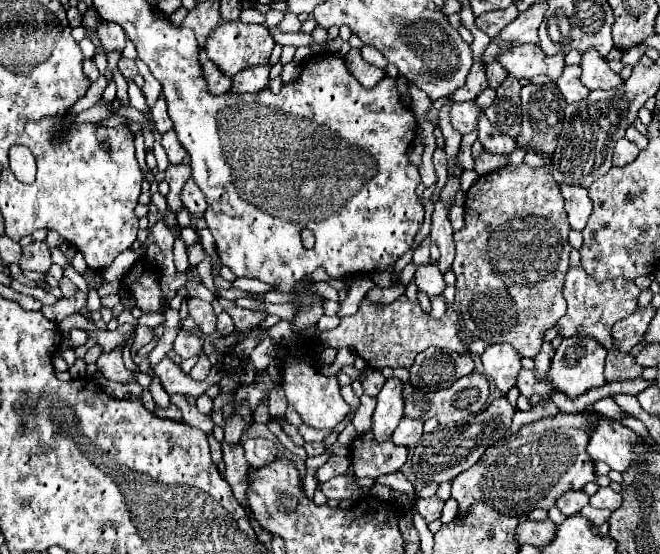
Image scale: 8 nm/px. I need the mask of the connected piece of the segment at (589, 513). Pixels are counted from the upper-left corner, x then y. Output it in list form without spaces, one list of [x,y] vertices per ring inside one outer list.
[[[585,506],[585,508],[581,510],[581,516],[589,518],[589,520],[591,520],[595,526],[601,526],[601,524],[605,524],[605,522],[609,520],[609,516],[611,516],[611,510],[599,510],[599,508]]]

